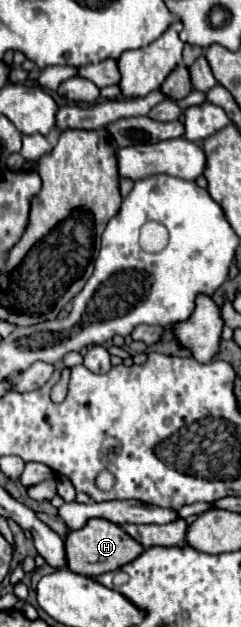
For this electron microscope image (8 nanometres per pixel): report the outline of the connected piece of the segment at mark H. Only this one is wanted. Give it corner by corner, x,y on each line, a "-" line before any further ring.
92,518
92,520
88,520
88,524
84,528
72,530
66,536
68,568
82,576
98,576
104,572
118,570
120,566
132,562
142,552
144,552
144,548
140,542
136,542
132,536
128,536
118,524
112,524
102,518

